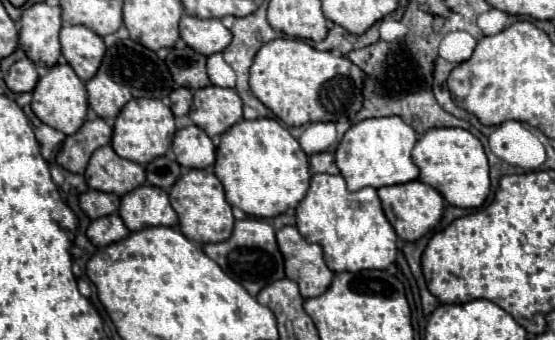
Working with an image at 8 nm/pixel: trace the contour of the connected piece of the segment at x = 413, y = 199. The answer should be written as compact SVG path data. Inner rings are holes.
M422 181L380 187L378 195L380 195L382 209L388 217L388 221L392 223L398 237L404 241L418 241L426 233L434 231L442 219L442 213L444 213L444 197L440 195L440 191L432 189L430 185L424 185Z

